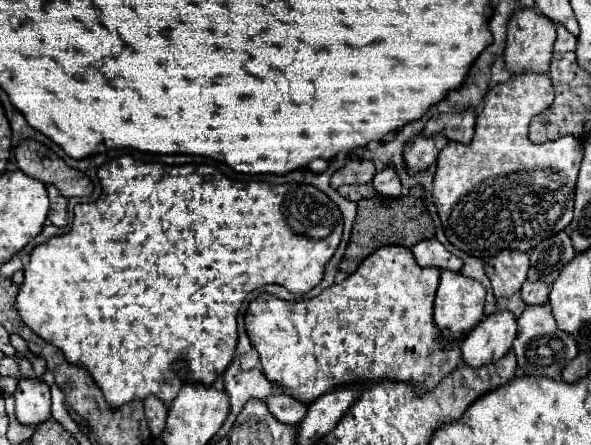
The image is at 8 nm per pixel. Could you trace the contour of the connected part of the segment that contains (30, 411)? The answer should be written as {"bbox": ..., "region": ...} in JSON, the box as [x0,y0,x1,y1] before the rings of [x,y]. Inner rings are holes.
{"bbox":[16,379,52,427],"region":[[[20,379],[16,391],[16,419],[22,425],[38,427],[52,417],[50,413],[50,387],[40,379]]]}

